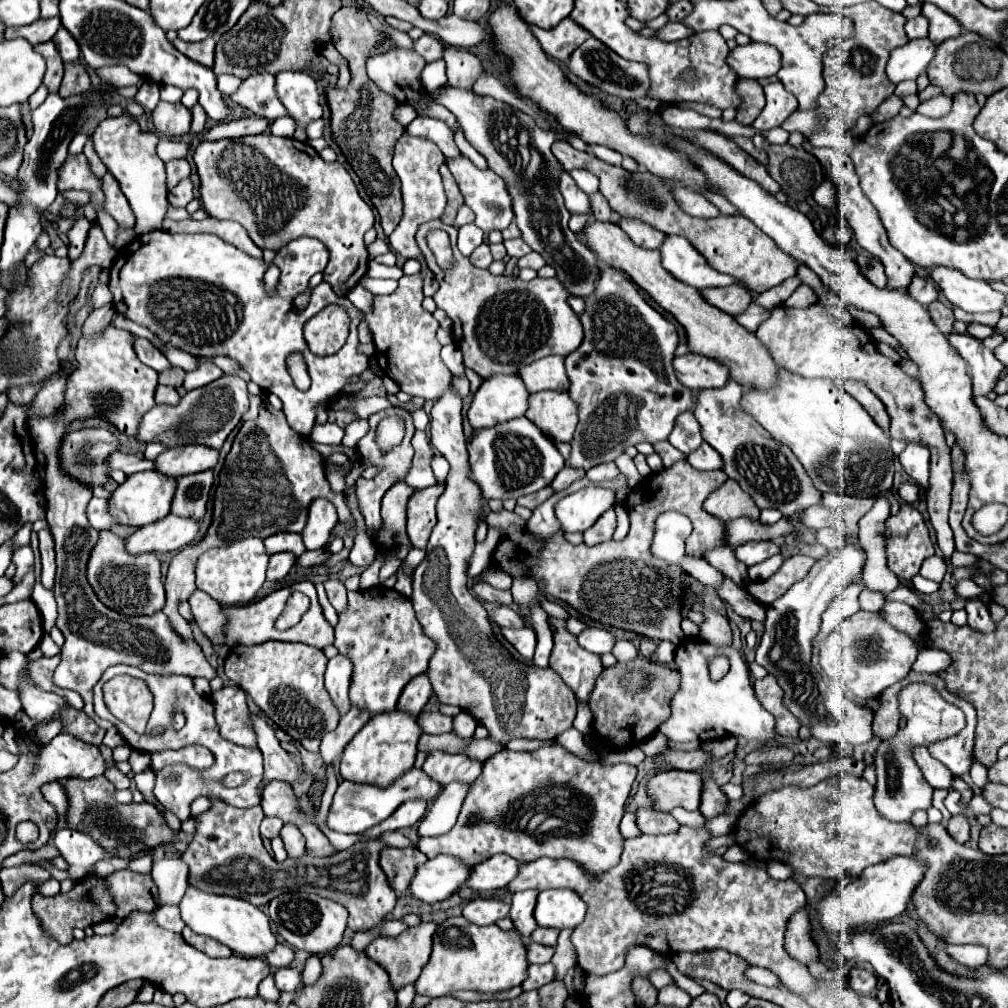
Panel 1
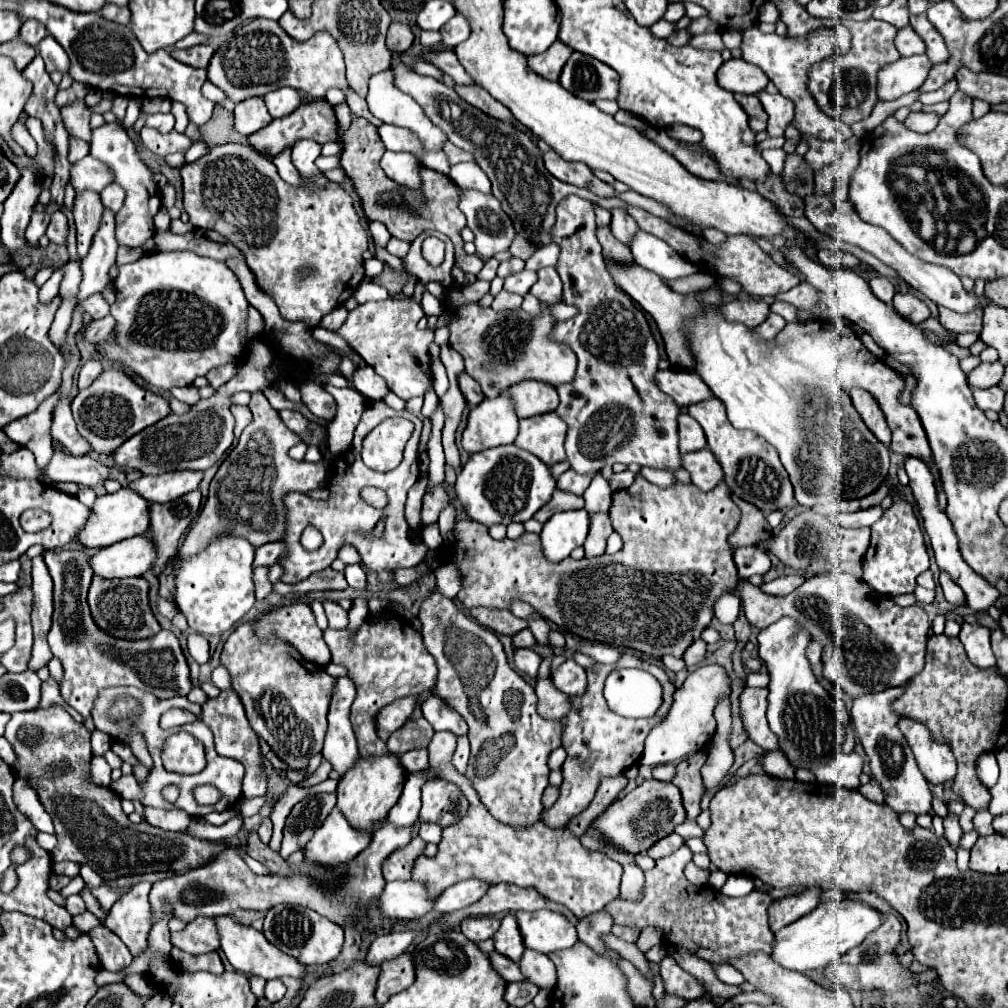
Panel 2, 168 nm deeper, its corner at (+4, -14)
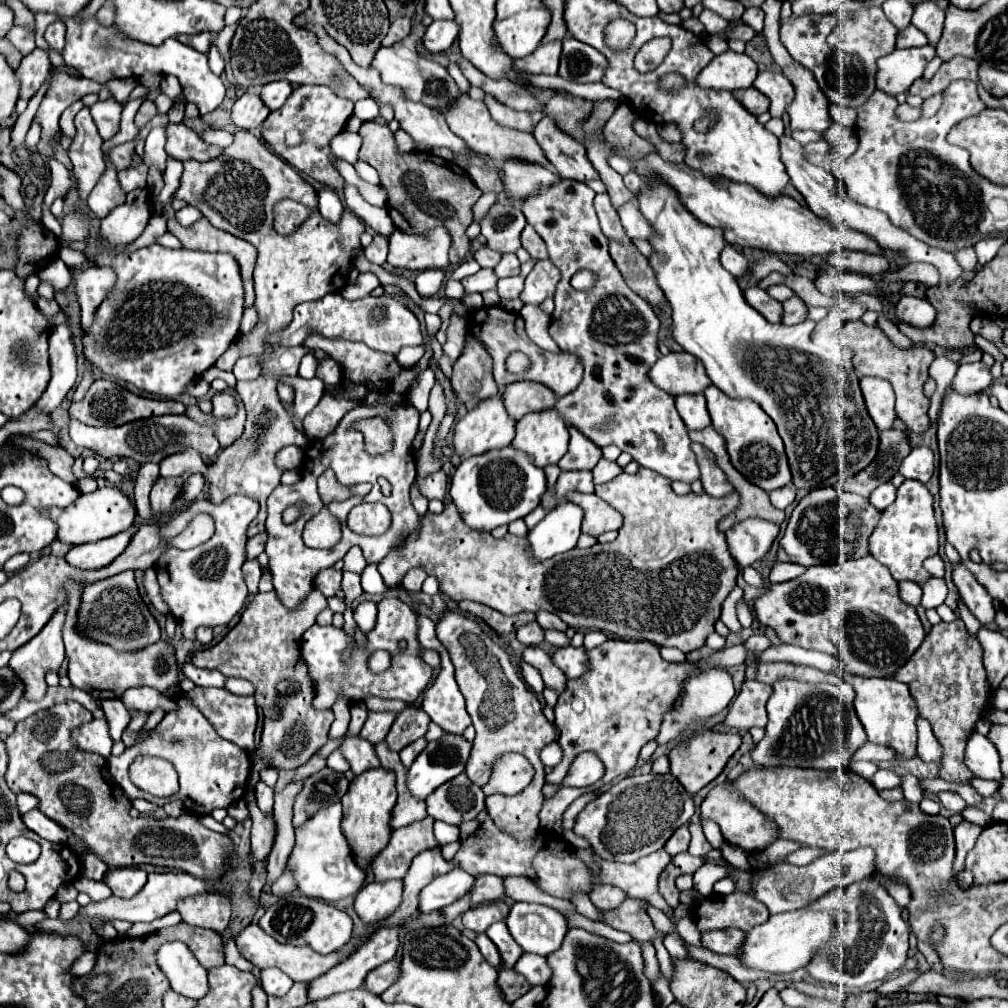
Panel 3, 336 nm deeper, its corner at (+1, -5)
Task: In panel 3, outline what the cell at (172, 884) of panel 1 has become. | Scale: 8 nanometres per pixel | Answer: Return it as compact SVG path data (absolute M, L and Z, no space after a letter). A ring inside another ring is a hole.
M167 941L157 951L157 963L167 975L171 989L183 997L199 999L207 993L207 971L181 941Z

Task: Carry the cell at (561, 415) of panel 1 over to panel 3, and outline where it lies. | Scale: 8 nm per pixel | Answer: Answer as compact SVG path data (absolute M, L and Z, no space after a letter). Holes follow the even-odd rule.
M557 409L527 413L521 421L517 421L517 435L511 445L531 455L535 465L547 467L567 453L569 429Z

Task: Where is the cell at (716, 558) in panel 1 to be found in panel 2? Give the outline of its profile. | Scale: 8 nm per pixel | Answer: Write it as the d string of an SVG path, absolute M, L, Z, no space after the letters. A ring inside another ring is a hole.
M850 572L812 576L788 596L764 594L750 582L738 582L736 592L748 622L760 630L782 616L796 618L810 632L810 638L822 644L824 676L850 698L902 686L924 668L930 628L926 612L916 604L908 608L894 604L892 598L876 594L868 582L854 578ZM816 594L832 594L832 598L816 598Z

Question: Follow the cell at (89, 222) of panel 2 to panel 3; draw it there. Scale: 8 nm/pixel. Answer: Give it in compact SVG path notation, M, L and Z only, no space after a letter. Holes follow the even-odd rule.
M83 107L83 111L75 117L77 137L73 139L69 147L69 159L73 163L73 177L77 181L77 193L81 205L87 205L87 197L101 179L105 171L103 161L103 139L97 133L97 127L93 123L93 117L89 113L89 107Z

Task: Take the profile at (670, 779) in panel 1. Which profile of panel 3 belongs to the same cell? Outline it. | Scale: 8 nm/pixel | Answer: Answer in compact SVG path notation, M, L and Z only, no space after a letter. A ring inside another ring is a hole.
M671 773L631 775L611 785L595 801L591 801L579 813L573 831L589 839L593 851L599 857L627 863L661 849L675 829L689 823L693 813L695 805L691 795Z

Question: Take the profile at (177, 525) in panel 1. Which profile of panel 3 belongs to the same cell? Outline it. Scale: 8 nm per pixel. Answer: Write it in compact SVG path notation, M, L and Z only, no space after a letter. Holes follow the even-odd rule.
M123 531L115 537L107 537L97 543L85 543L73 547L65 559L69 565L79 567L79 569L101 569L107 567L111 561L115 561L131 543L133 531Z

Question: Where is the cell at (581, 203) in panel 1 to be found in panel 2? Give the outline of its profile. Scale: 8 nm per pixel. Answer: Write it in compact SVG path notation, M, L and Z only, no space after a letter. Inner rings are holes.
M568 196L556 206L556 226L552 226L552 242L560 246L556 272L564 282L564 304L578 308L578 314L574 318L558 322L550 334L554 342L568 344L578 356L578 374L574 382L558 386L560 406L556 408L556 414L568 424L566 454L570 466L580 474L602 470L606 466L612 466L614 462L636 462L640 466L668 472L680 470L682 466L676 422L680 408L672 402L672 398L664 396L654 382L654 374L658 370L660 360L658 344L650 332L644 312L624 290L614 284L606 268L606 262L602 258L602 246L596 238L596 222L590 200Z

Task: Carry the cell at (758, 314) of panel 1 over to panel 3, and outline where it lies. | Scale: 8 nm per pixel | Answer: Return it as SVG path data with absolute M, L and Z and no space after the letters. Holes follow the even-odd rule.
M791 297L783 303L783 319L781 319L783 325L801 323L805 321L805 317L807 317L807 307L799 297Z

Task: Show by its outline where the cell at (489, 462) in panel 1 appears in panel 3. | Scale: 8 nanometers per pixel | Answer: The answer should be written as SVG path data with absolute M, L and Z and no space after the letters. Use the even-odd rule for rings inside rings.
M513 445L505 449L493 449L483 455L461 461L451 479L451 499L457 505L463 521L477 531L491 531L499 525L509 525L515 519L523 519L535 507L539 507L547 491L547 475L533 463L527 453L521 453Z

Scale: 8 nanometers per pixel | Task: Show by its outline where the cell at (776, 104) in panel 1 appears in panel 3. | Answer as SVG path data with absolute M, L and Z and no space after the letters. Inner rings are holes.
M763 71L757 75L753 87L757 87L759 91L763 91L769 97L771 117L783 117L787 113L787 107L795 99L795 89L793 89L791 81L787 81L787 77L783 77L781 73Z

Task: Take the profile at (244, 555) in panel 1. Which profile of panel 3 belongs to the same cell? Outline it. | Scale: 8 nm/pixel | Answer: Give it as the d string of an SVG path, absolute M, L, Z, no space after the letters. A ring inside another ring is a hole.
M235 495L223 501L223 505L211 505L207 499L197 499L185 509L181 509L165 527L163 537L171 539L187 529L195 515L207 513L215 521L215 535L193 549L169 549L157 563L157 579L161 585L163 599L169 605L169 611L175 615L183 629L183 637L193 641L197 627L217 627L227 625L239 609L243 609L247 601L247 585L243 579L243 563L245 563L245 545L247 545L247 527L255 519L259 511L259 503L251 497Z

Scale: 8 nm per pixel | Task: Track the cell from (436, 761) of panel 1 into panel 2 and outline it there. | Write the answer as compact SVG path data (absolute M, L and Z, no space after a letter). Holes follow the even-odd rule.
M428 780L422 788L422 810L420 824L434 822L442 828L458 822L460 816L468 810L468 800L462 790L448 780Z

